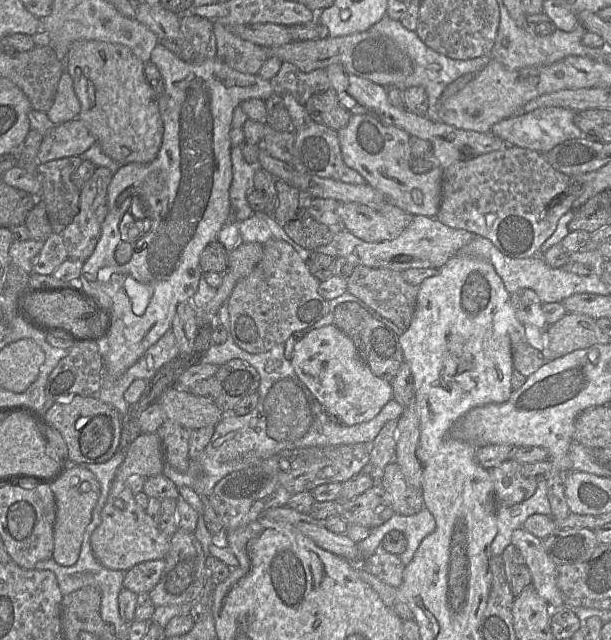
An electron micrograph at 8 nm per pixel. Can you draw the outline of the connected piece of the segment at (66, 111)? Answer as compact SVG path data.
M64 71L60 77L52 106L46 112L54 124L62 124L78 117L80 102L74 92L71 76Z

